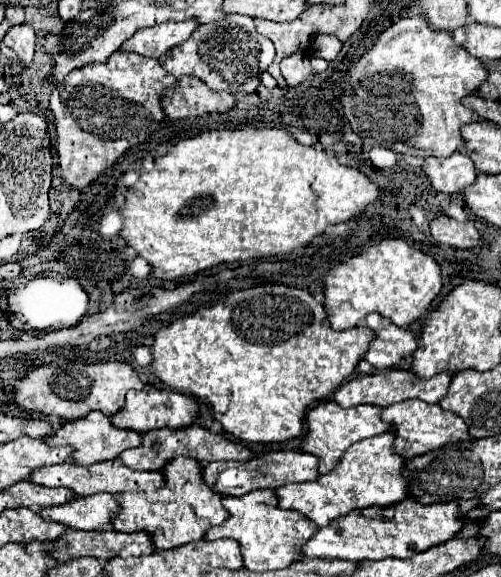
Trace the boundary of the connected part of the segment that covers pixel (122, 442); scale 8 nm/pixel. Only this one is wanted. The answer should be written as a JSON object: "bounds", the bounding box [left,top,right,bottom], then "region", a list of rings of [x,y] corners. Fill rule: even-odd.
{"bounds":[44,411,140,463],"region":[[[92,411],[82,419],[76,421],[68,421],[62,427],[56,429],[56,433],[52,433],[52,437],[44,437],[44,441],[48,441],[48,445],[72,445],[72,449],[76,449],[76,453],[72,453],[72,461],[74,463],[98,463],[98,461],[106,461],[106,459],[116,459],[122,451],[130,449],[130,447],[138,447],[140,445],[140,433],[136,431],[128,431],[128,429],[116,429],[110,423],[110,417],[106,417],[100,411]]]}

